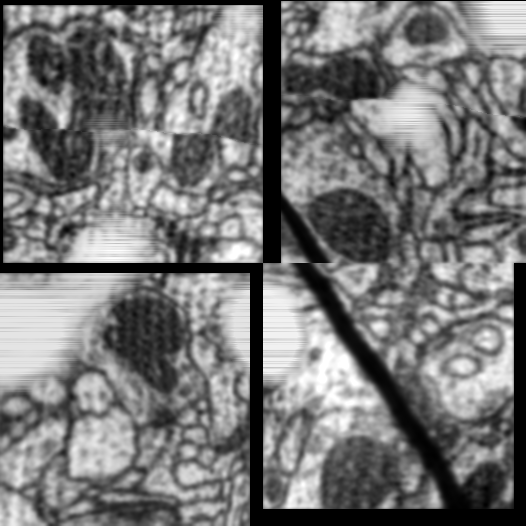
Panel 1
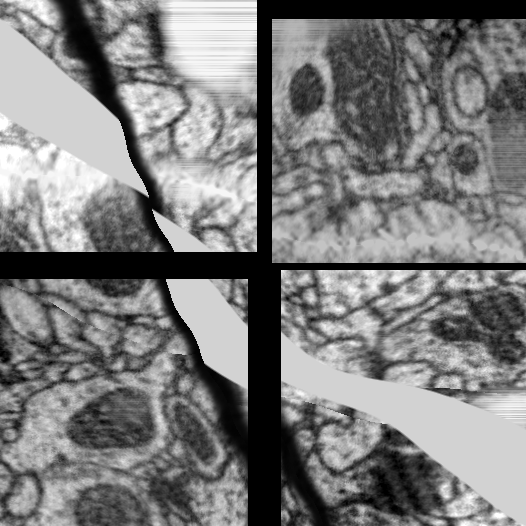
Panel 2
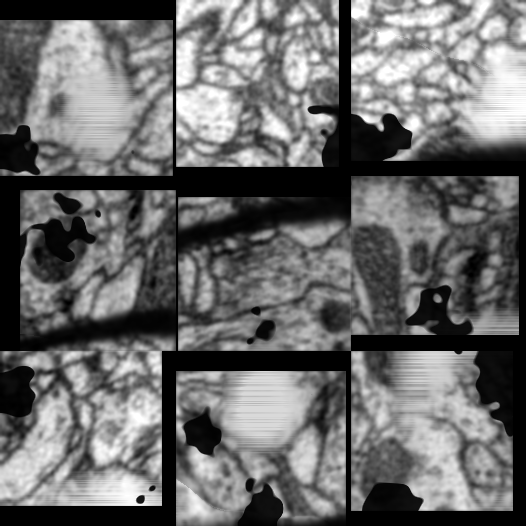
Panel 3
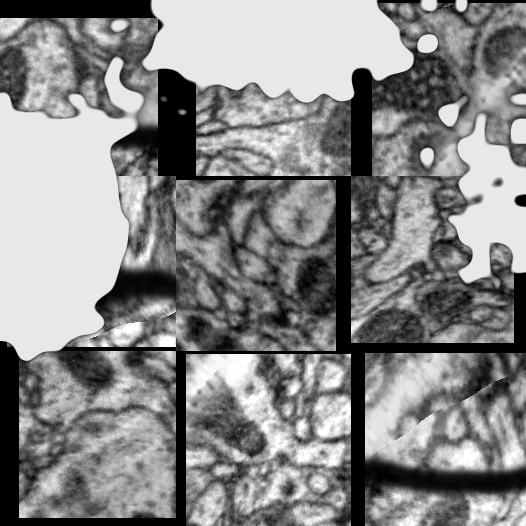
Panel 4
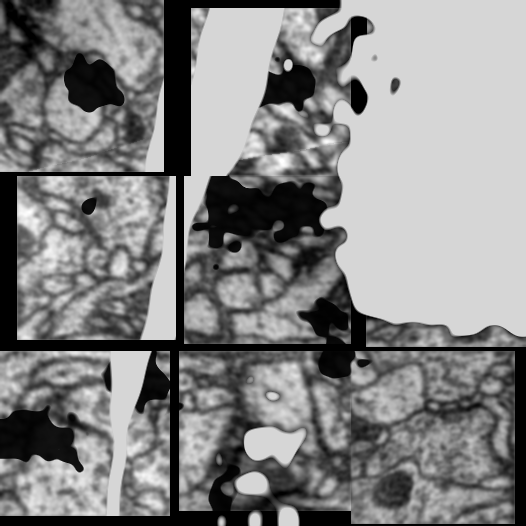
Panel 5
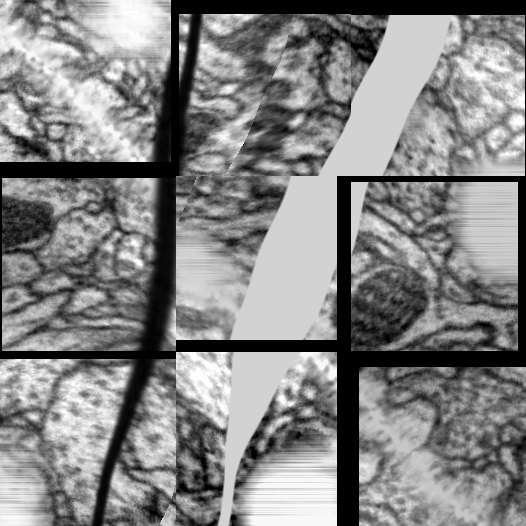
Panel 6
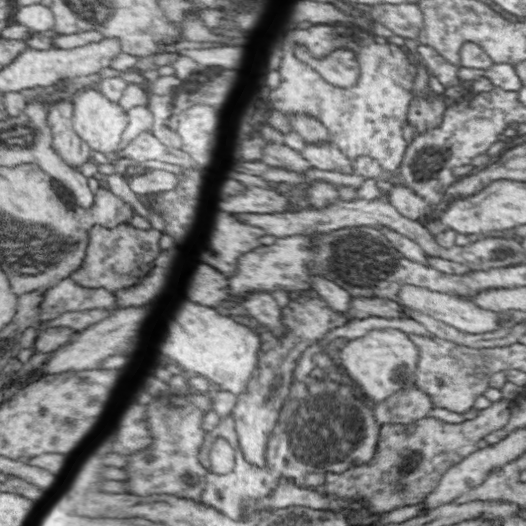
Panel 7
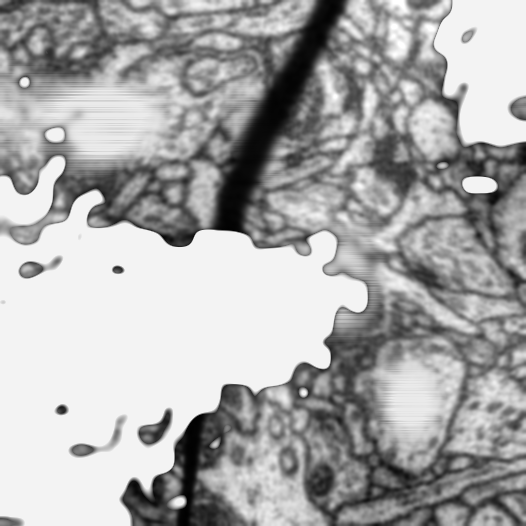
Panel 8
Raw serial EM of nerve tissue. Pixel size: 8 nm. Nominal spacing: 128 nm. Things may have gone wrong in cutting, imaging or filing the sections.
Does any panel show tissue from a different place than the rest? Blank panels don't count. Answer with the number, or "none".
none

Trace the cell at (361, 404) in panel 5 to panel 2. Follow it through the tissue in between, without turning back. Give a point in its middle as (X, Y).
(341, 447)

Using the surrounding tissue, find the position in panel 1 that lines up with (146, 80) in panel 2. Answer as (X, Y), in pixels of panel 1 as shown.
(410, 82)

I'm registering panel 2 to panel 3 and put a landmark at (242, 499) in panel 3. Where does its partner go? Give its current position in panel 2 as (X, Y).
(242, 247)

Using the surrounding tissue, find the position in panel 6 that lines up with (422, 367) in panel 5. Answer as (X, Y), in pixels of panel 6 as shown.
(442, 411)

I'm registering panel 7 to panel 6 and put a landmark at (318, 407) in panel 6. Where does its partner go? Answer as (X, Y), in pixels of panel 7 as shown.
(320, 375)

